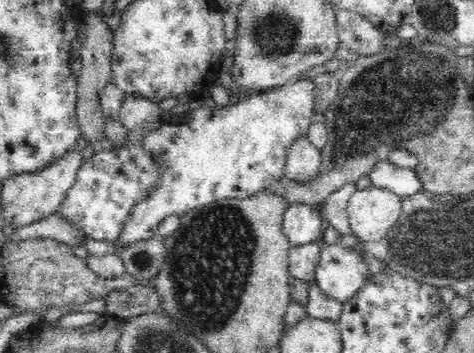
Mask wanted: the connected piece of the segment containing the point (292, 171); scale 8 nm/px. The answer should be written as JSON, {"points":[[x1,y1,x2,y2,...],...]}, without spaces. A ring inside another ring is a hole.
{"points":[[301,136,288,153,284,176,301,184,311,182,320,173,321,162,321,149,311,145,307,136]]}

